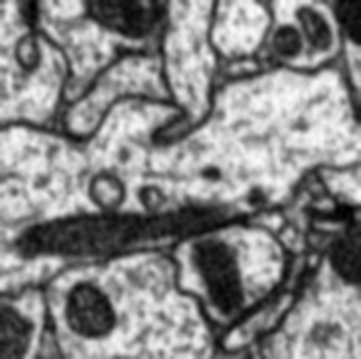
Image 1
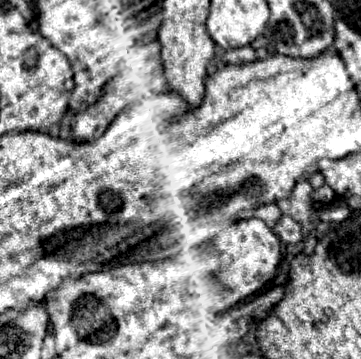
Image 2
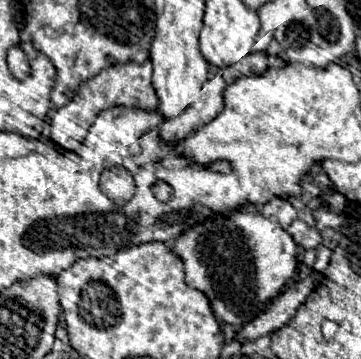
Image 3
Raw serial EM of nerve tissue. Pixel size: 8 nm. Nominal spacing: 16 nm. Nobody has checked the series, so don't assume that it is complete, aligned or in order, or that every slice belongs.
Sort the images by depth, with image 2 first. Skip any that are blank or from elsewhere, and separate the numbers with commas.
2, 1, 3

